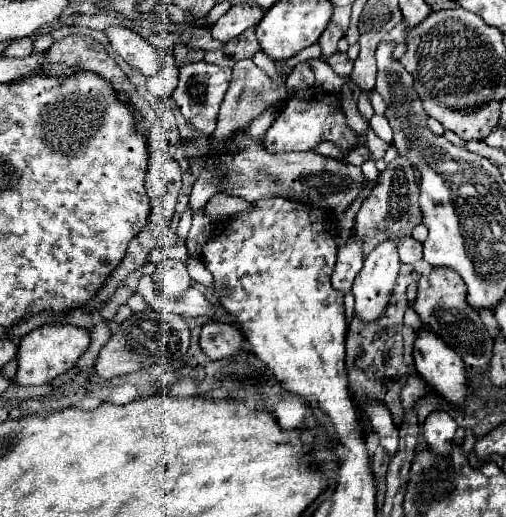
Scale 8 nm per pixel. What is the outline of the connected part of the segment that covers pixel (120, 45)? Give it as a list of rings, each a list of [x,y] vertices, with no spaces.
[[[111,26],[105,30],[113,50],[129,62],[133,68],[141,70],[145,76],[155,76],[161,66],[161,54],[145,38],[125,26]]]

